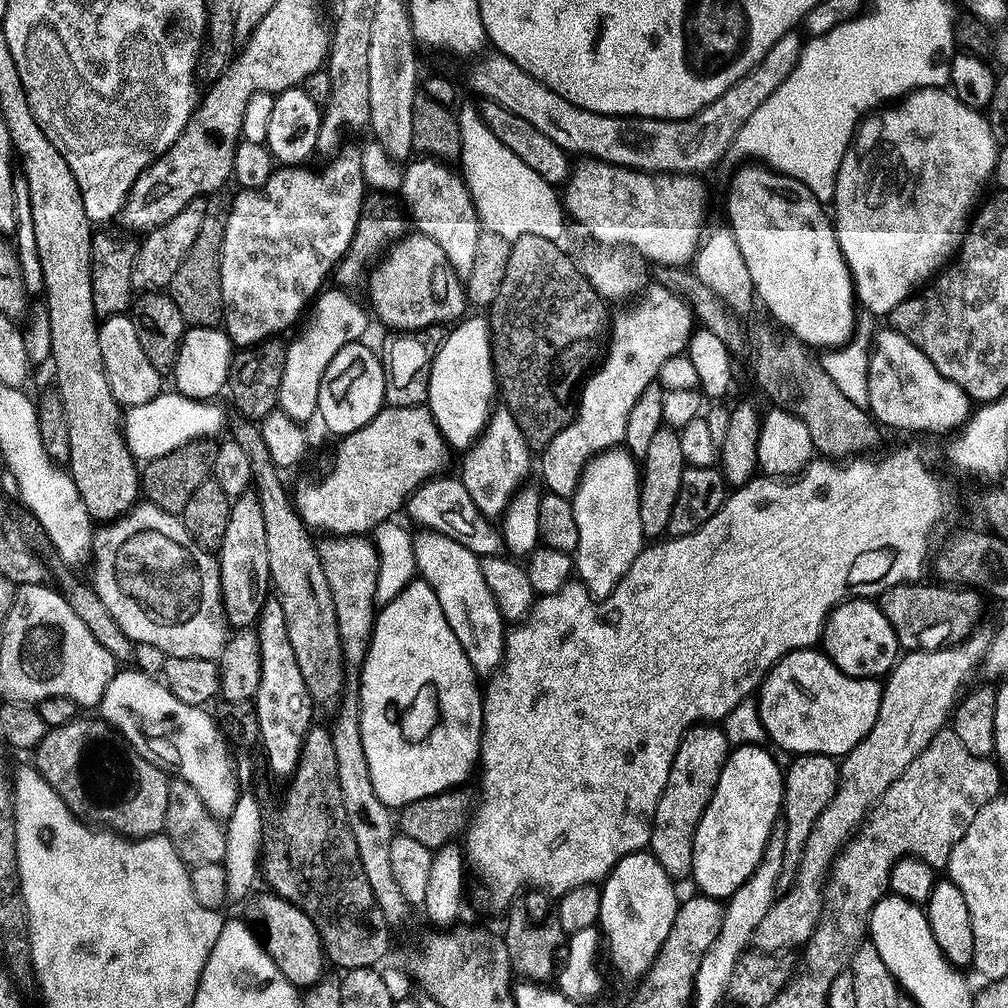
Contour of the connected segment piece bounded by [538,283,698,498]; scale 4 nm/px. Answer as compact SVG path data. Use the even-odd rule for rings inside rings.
M658 283L645 288L639 299L628 307L632 306L611 321L606 355L579 393L575 420L543 449L541 460L539 457L538 472L544 475L544 484L548 487L545 489L551 495L572 498L593 457L609 449L619 449L625 443L630 414L638 406L638 398L659 381L666 362L687 353L692 333L697 331L696 315L690 305Z

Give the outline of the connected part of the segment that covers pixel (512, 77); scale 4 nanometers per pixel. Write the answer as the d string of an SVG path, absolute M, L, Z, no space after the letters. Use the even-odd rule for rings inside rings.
M786 34L783 39L775 44L770 54L763 59L754 71L751 72L739 84L732 87L726 94L712 100L707 107L705 105L698 115L686 120L658 120L644 117L623 117L600 115L597 112L586 111L585 108L576 107L568 99L562 98L556 92L546 87L540 80L534 78L528 72L522 70L512 59L506 58L497 52L491 54L482 63L472 76L473 90L484 96L483 99L491 103L500 104L504 109L530 122L536 130L540 130L559 148L571 155L582 154L591 159L602 160L605 163L615 164L616 167L630 168L633 171L647 172L661 175L697 175L714 167L732 149L732 144L746 124L754 116L755 111L766 102L767 98L777 92L779 86L790 76L803 52L803 39Z

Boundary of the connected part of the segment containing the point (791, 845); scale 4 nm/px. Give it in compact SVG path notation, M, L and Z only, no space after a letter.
M797 756L791 762L793 764L789 768L787 765L784 777L782 820L786 824L786 866L782 870L782 878L778 878L780 894L790 891L794 886L806 842L810 842L810 830L814 830L814 822L822 818L822 810L830 806L840 781L840 764L831 756Z

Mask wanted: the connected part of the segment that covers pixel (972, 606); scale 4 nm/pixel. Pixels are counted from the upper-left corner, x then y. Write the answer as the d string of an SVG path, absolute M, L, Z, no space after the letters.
M917 582L887 588L878 598L886 622L894 626L901 649L908 652L939 652L942 648L959 646L981 627L984 604L974 590L961 590L941 582Z

